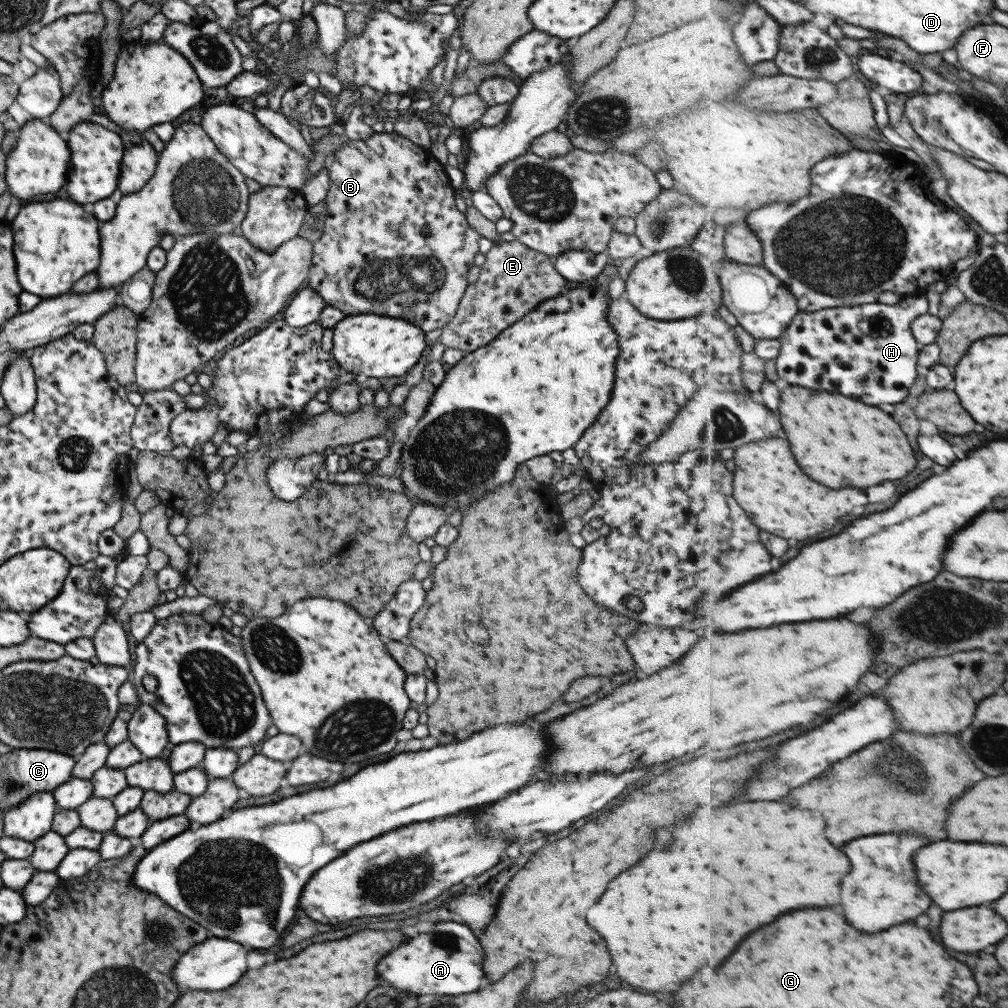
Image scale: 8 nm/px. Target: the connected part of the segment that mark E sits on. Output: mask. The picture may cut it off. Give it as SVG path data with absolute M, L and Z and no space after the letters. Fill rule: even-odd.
M516 239L495 243L484 255L484 261L477 281L466 286L453 318L441 328L437 340L446 348L468 353L485 346L543 300L555 298L565 286L566 281L553 269L550 256L531 250Z

